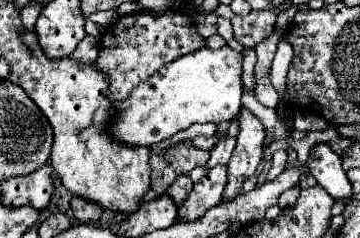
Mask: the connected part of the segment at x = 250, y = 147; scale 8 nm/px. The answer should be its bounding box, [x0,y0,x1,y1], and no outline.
[223,108,265,202]

